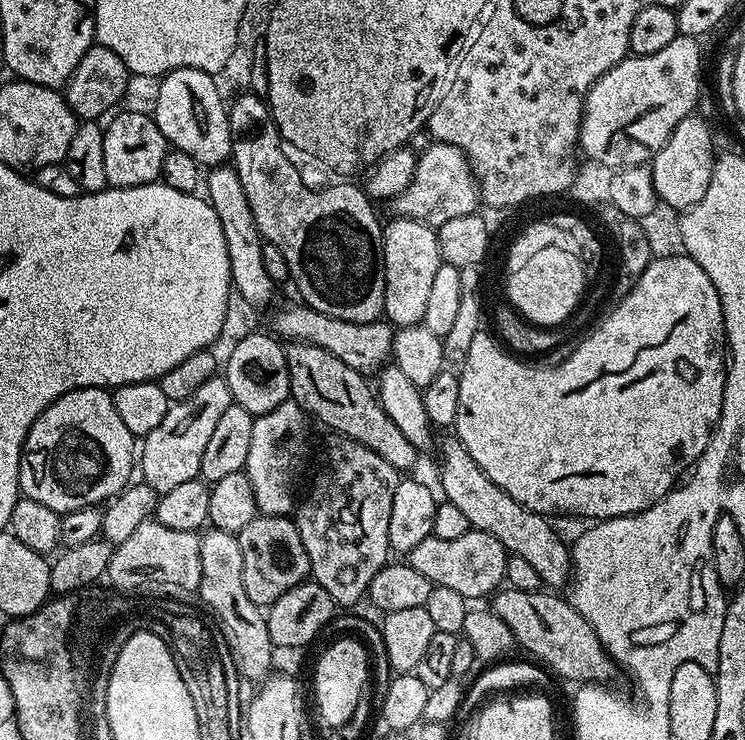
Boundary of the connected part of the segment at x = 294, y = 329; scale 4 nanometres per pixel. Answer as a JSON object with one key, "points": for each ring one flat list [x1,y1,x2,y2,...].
{"points":[[295,302,289,308,284,308,272,320,271,331,277,337,285,338,289,341,304,340,307,344,314,346,322,346,322,350,330,350,330,354,334,354,334,358,342,358,342,362,346,362,348,368,358,370,361,374,379,373,392,360,392,343,396,337,393,325,389,324,387,319,381,318,374,322,366,322,365,324,355,324,354,322,346,322,342,318,330,318,326,314,316,312,313,308,305,306,303,303]]}

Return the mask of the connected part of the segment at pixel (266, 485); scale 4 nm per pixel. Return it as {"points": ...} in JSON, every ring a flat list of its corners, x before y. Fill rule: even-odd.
{"points":[[284,400,269,413,254,419,254,431,250,438,250,454,246,454,244,471,254,486,256,511,262,516,288,516,297,503,296,475,304,464,308,452,308,424,306,413,295,400]]}

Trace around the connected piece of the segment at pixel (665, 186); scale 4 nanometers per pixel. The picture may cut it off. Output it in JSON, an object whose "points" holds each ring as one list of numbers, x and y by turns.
{"points":[[700,114,682,118,670,134,668,141,654,153,650,167,654,190,661,205,673,210,687,210,702,202,706,186,710,186,712,171,718,159,718,152,712,149,712,132]]}

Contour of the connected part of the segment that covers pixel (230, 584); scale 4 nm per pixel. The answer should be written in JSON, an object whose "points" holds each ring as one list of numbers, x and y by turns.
{"points":[[209,527,200,536,200,549,202,582,198,593,199,599,204,599,205,606,220,619,220,624,224,627,224,636,228,639,226,647,232,653,233,669,245,681,263,681,273,671,271,668,274,645,268,633,268,617,265,609,259,604,250,602,250,598,246,595,246,582,242,582,240,537,234,532]]}

